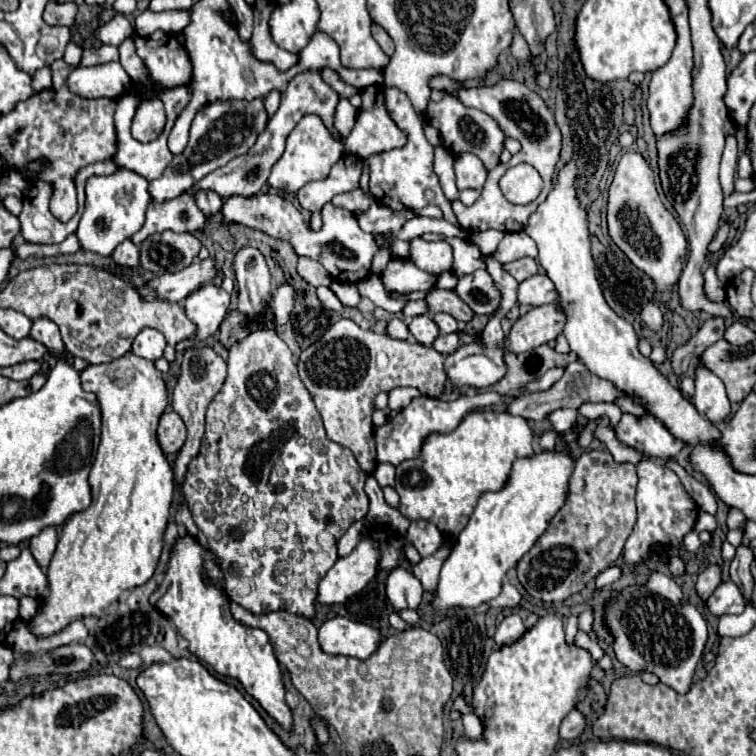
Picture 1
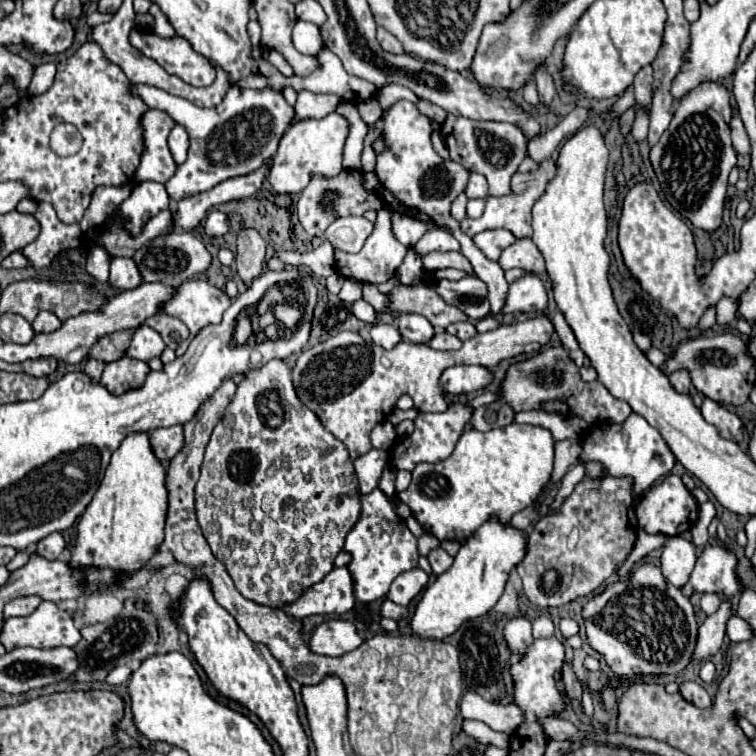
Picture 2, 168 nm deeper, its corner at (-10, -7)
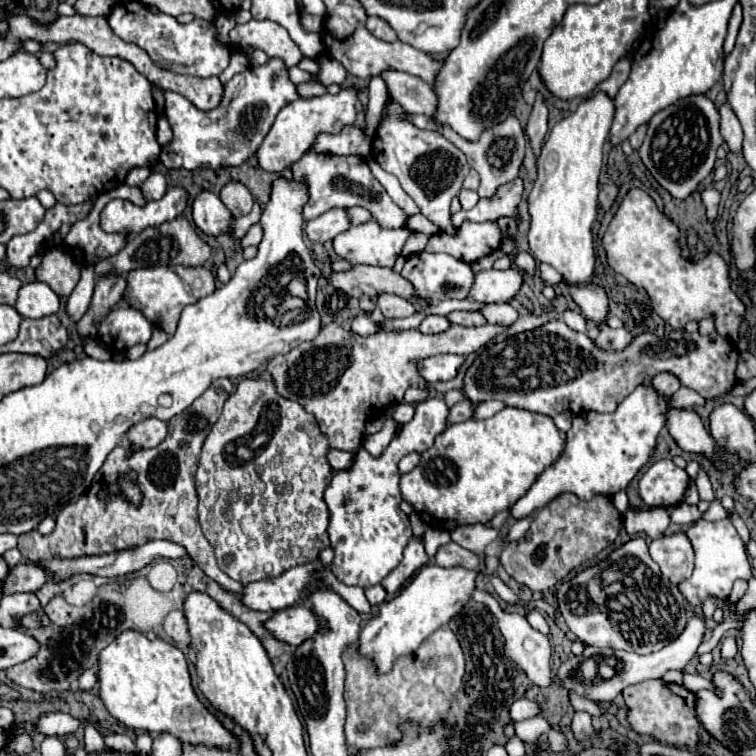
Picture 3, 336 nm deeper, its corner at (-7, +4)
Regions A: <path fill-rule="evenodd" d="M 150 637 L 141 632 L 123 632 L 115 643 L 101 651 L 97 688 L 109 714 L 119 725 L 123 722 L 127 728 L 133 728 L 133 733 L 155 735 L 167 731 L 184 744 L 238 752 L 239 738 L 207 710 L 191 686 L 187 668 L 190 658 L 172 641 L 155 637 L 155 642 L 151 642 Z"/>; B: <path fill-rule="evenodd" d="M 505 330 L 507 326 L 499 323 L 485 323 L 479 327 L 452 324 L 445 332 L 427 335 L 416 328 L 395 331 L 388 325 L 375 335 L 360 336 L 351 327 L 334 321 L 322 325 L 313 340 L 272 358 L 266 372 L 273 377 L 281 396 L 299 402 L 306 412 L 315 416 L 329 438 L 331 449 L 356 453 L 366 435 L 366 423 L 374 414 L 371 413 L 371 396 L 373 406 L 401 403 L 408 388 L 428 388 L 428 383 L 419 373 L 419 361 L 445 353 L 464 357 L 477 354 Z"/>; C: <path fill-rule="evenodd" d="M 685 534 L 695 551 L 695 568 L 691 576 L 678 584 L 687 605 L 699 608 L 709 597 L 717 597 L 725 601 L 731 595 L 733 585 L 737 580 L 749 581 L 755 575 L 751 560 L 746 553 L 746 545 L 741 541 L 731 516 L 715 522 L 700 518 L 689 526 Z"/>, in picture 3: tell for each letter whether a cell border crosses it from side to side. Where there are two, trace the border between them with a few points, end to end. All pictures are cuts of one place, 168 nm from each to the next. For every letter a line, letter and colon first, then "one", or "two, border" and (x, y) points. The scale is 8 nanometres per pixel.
A: one
B: one
C: one

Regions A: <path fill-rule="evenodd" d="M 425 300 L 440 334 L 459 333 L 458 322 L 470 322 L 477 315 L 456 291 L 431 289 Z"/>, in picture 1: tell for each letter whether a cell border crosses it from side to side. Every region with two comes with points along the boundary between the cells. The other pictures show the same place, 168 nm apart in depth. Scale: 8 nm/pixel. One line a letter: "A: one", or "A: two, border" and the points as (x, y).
A: two, border (431, 315), (437, 311), (444, 311), (458, 321)

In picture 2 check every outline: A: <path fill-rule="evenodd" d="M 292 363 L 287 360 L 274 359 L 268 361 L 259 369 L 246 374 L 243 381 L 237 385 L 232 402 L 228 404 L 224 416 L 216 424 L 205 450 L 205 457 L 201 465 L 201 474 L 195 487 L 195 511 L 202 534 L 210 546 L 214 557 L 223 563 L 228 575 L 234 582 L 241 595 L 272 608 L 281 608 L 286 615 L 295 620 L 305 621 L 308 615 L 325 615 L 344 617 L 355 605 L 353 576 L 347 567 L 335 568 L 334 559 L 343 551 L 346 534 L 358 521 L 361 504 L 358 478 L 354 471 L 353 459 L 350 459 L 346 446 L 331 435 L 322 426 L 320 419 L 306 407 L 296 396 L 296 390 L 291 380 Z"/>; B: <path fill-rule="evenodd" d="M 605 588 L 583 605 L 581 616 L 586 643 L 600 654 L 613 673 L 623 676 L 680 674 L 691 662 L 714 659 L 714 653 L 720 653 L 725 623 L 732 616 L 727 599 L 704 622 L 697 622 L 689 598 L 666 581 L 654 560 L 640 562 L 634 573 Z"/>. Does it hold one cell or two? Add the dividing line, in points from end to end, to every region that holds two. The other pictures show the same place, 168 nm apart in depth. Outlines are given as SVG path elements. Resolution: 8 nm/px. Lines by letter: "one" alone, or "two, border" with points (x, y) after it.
A: two, border (335, 568), (323, 578), (310, 585), (294, 600), (280, 607)
B: two, border (699, 623), (695, 645), (690, 658), (691, 661)

